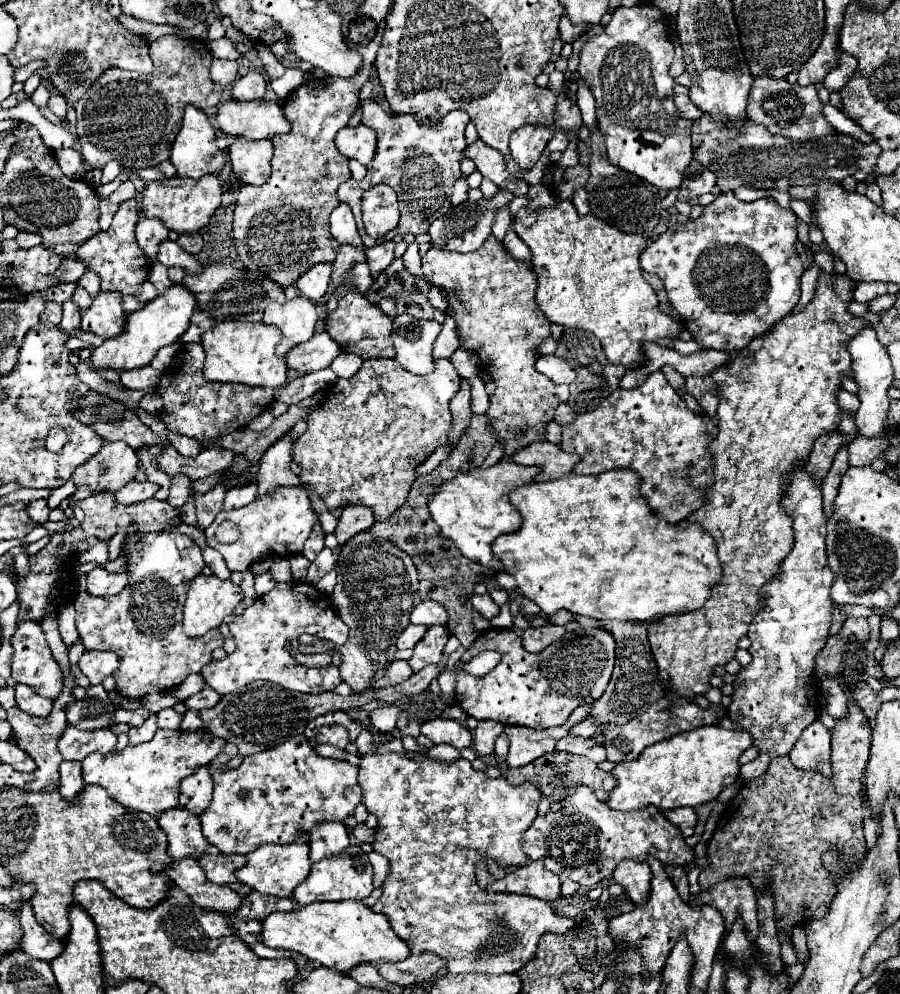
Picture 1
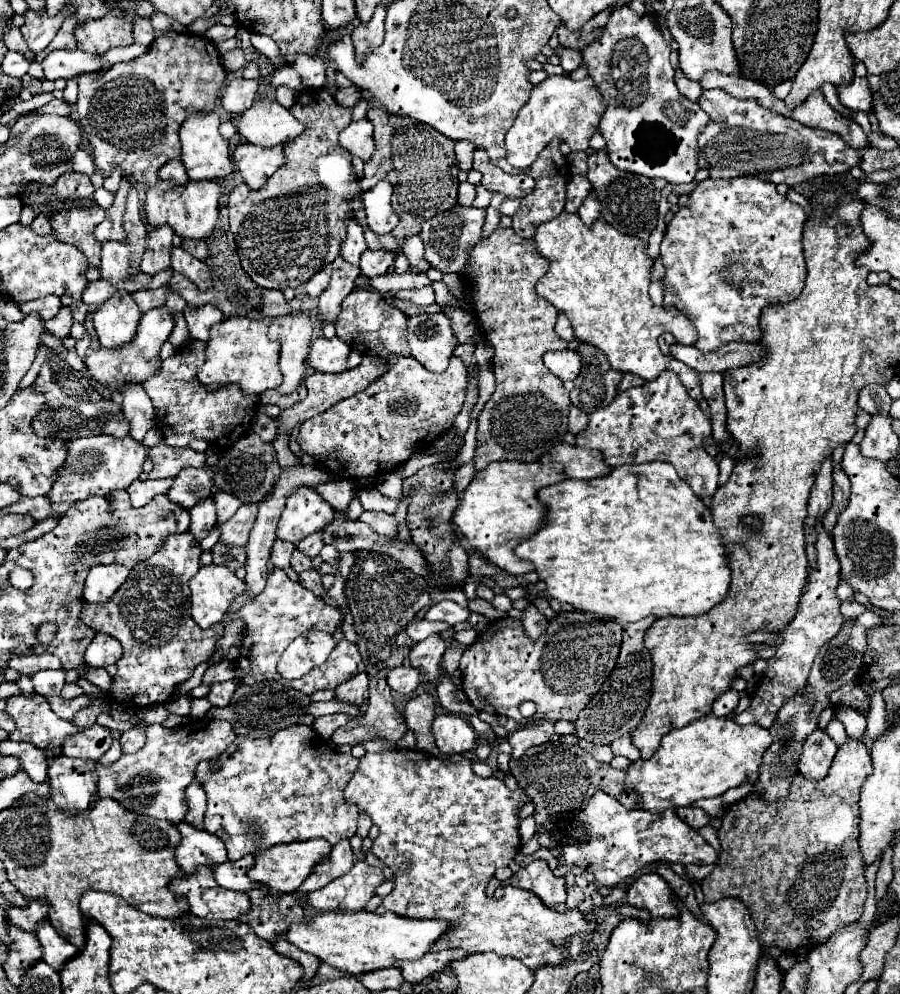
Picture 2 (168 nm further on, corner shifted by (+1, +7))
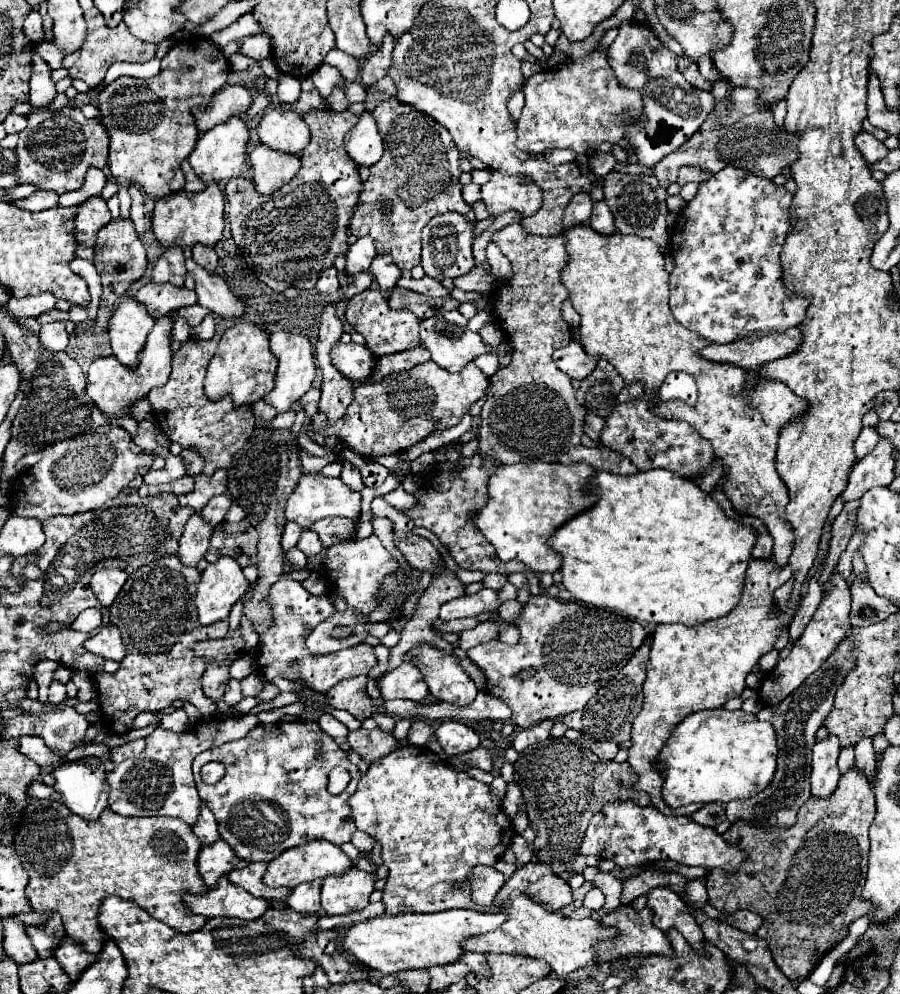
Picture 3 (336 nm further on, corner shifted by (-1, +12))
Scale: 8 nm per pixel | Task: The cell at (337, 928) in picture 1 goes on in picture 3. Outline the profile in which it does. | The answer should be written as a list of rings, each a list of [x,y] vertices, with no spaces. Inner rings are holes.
[[[445,910],[433,914],[405,912],[397,916],[377,916],[371,920],[355,922],[345,930],[343,952],[355,956],[371,970],[393,974],[411,968],[429,968],[437,964],[449,964],[461,958],[461,940],[485,934],[499,928],[507,918],[503,914],[473,912],[473,910]]]

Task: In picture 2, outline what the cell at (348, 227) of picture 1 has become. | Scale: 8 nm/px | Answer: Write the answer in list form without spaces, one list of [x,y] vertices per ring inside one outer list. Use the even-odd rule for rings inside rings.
[[[351,219],[349,227],[347,227],[347,239],[341,245],[341,257],[345,261],[349,261],[351,265],[359,265],[359,257],[365,249],[367,249],[367,243],[363,237],[363,229],[359,227],[359,223],[355,219]]]

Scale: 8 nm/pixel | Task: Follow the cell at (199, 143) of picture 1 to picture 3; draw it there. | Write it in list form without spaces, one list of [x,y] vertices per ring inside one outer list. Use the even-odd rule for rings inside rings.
[[[233,116],[229,118],[227,122],[219,124],[219,126],[213,126],[211,130],[203,132],[193,148],[193,152],[189,154],[189,164],[193,166],[193,172],[203,180],[203,182],[221,182],[221,180],[231,180],[231,178],[239,178],[243,176],[249,166],[247,166],[247,160],[245,160],[245,144],[249,140],[249,128],[247,124]]]

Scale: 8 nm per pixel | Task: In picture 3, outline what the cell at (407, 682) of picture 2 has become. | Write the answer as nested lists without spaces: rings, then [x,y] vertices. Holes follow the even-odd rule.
[[[403,662],[395,670],[383,674],[383,678],[379,680],[379,692],[385,700],[405,698],[419,702],[427,696],[427,684],[415,664]]]

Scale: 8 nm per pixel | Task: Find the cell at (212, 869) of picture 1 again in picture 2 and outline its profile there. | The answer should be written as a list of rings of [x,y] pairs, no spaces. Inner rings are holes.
[[[243,857],[243,861],[227,861],[223,865],[217,865],[213,869],[215,879],[221,887],[233,889],[233,891],[249,891],[259,889],[259,883],[253,883],[247,877],[247,871],[255,865],[255,857]]]

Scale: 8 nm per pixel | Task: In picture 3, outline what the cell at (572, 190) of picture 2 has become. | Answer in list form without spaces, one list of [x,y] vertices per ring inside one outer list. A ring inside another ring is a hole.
[[[579,192],[577,196],[573,196],[573,200],[567,204],[565,214],[563,214],[563,226],[575,226],[575,224],[585,224],[591,216],[591,208],[593,202],[589,198],[587,192]]]

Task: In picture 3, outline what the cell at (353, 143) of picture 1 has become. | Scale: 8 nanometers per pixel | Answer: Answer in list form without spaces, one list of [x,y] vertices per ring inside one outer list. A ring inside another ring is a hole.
[[[365,110],[359,116],[359,122],[345,136],[345,150],[357,164],[363,164],[363,166],[371,166],[381,158],[383,140],[377,132],[377,124],[369,110]]]

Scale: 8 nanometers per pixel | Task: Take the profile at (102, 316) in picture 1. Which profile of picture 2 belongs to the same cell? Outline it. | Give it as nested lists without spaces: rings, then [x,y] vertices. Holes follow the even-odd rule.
[[[117,291],[91,315],[93,327],[105,349],[119,349],[133,341],[141,311],[127,291]]]

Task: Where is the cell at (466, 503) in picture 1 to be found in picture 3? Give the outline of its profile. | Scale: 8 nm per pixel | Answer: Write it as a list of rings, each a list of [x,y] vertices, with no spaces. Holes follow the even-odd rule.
[[[517,462],[517,464],[501,464],[495,474],[489,478],[489,500],[483,508],[479,508],[473,514],[473,524],[483,532],[483,536],[495,546],[499,560],[509,562],[509,560],[519,560],[533,572],[555,572],[561,566],[561,558],[557,552],[553,552],[545,540],[569,518],[573,518],[577,512],[583,512],[593,504],[589,496],[585,496],[581,490],[585,488],[585,482],[589,476],[595,474],[595,468],[589,464],[559,464],[559,462]]]

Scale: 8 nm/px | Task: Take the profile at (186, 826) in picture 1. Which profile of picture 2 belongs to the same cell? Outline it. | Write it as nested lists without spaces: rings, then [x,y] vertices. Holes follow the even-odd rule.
[[[179,823],[177,829],[181,829],[181,845],[175,851],[179,867],[187,873],[193,875],[199,865],[205,867],[215,867],[219,863],[229,861],[225,853],[225,845],[219,837],[207,831],[197,831],[195,827],[187,823]]]

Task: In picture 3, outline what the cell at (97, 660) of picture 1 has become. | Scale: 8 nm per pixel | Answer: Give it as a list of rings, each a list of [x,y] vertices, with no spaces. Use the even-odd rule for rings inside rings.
[[[113,624],[101,628],[95,636],[91,636],[85,642],[85,648],[89,652],[101,656],[101,658],[111,658],[111,660],[117,660],[117,662],[121,662],[121,658],[125,656],[121,634],[119,634],[117,626],[113,626]]]

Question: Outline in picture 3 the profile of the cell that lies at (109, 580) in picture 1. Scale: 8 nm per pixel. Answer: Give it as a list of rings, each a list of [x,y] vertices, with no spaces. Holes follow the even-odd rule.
[[[101,568],[91,576],[91,590],[103,606],[111,606],[119,590],[127,580],[127,572],[121,568]]]

